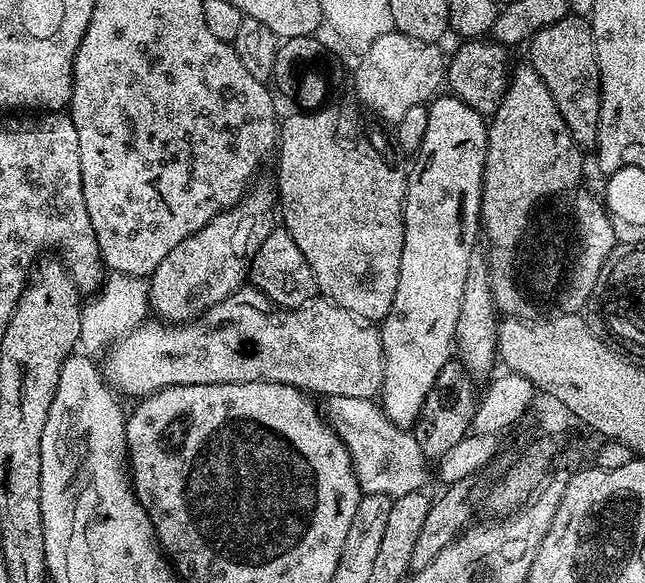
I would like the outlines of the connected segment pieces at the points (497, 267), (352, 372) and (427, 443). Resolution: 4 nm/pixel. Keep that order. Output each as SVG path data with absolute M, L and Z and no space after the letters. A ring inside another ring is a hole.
M521 62L513 67L510 72L508 89L498 106L498 110L492 113L488 124L488 145L486 146L486 162L484 163L484 181L482 182L482 194L480 195L480 222L482 225L482 236L488 239L488 252L486 259L488 262L488 273L490 274L490 290L492 291L493 302L501 313L511 314L514 310L524 310L524 304L520 304L520 296L512 292L512 280L508 280L508 256L512 256L512 243L516 241L516 232L520 232L520 224L524 224L524 212L528 212L528 204L536 200L543 192L553 192L558 190L564 192L564 184L578 184L580 177L580 156L577 146L572 140L572 135L566 130L566 122L562 122L562 114L558 114L558 106L554 106L554 98L550 98L550 90L546 90L546 82L532 68L531 64Z
M241 286L222 302L218 302L212 308L204 313L203 317L195 322L145 322L139 324L137 328L127 332L115 341L107 349L106 355L102 360L102 375L109 385L117 393L125 392L128 396L136 396L135 398L143 398L151 396L153 392L161 388L169 388L170 386L182 386L183 384L248 384L251 380L269 380L275 384L290 384L295 388L303 390L305 393L313 394L317 392L320 398L329 396L345 396L346 398L366 398L373 399L379 393L380 383L382 382L382 370L384 369L384 351L382 350L382 342L380 341L380 333L371 323L361 322L351 312L344 308L339 308L327 298L313 298L300 308L277 308L274 307L271 300L266 298L266 294L262 294L256 288L251 286Z
M449 362L438 370L414 425L418 446L429 461L439 461L446 454L446 450L458 446L458 442L462 442L462 438L469 435L478 403L478 388L476 392L475 387L477 385L468 375L468 371L458 362Z

